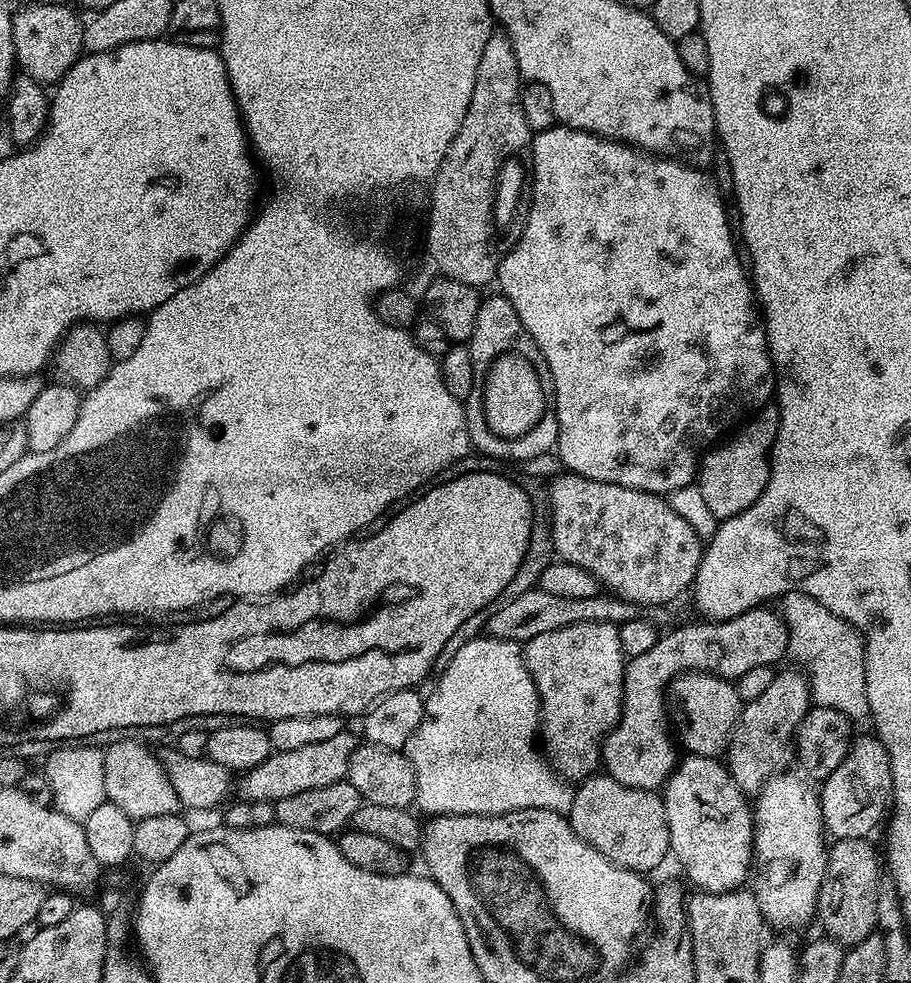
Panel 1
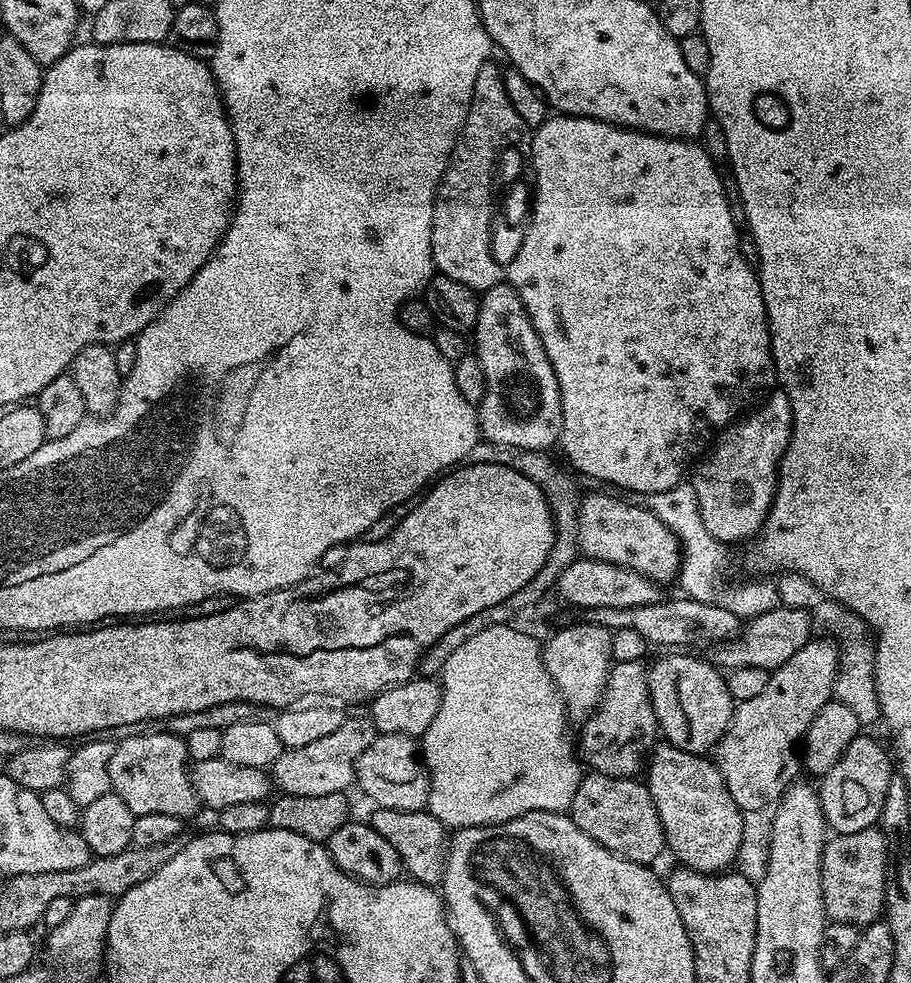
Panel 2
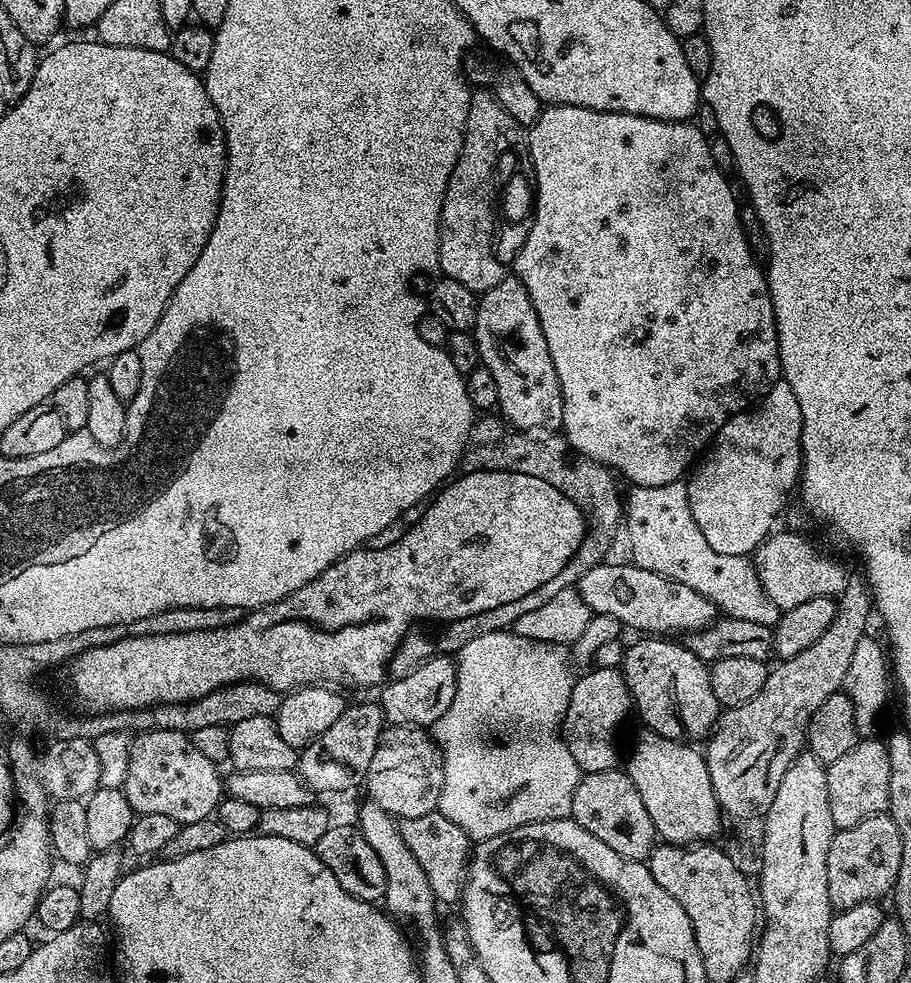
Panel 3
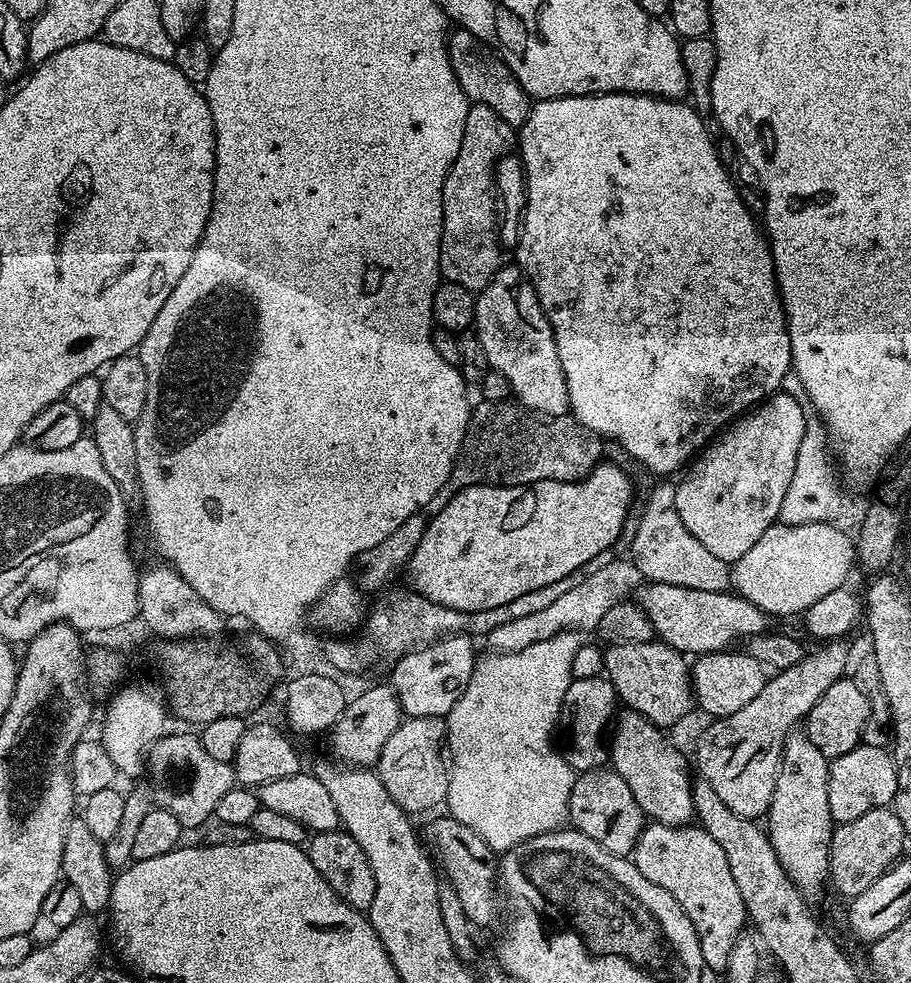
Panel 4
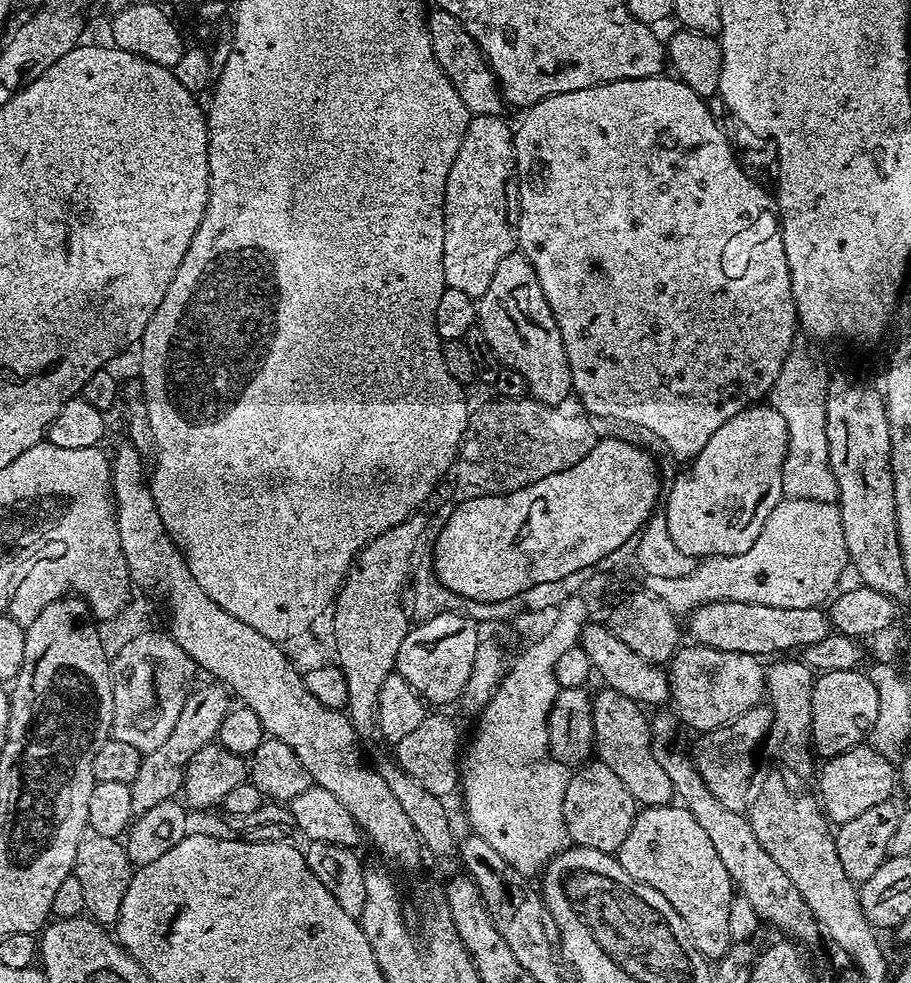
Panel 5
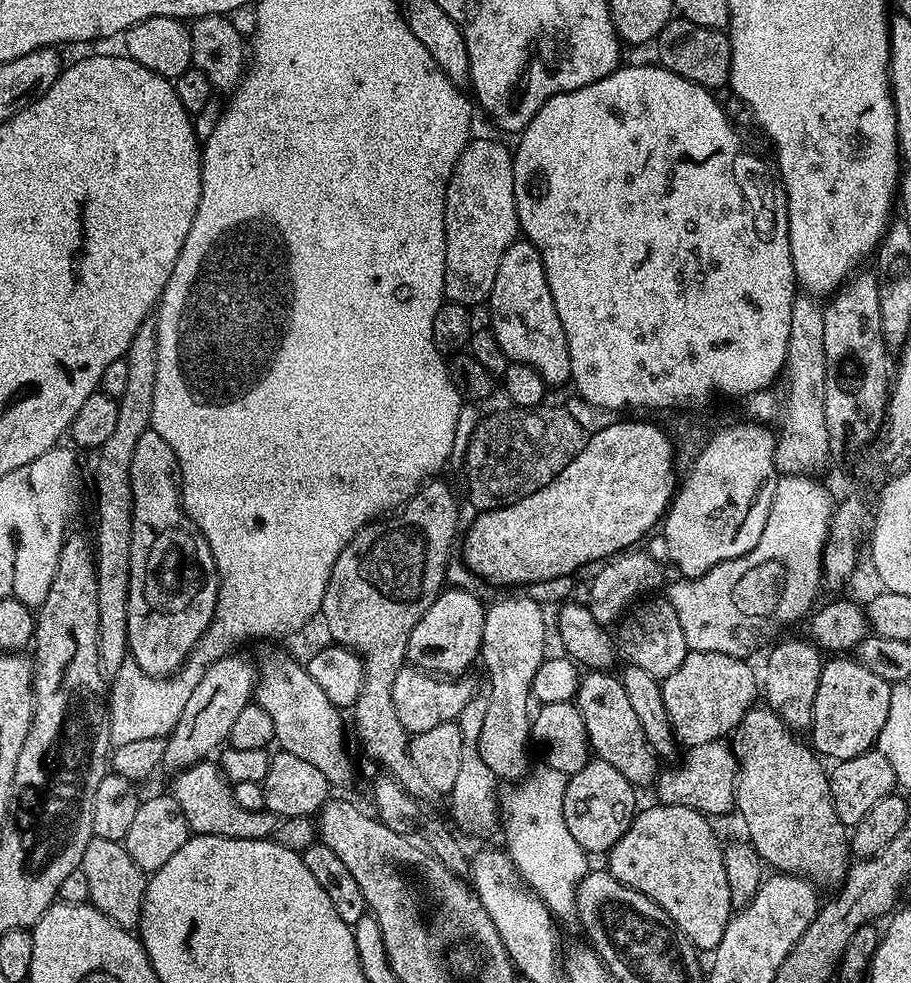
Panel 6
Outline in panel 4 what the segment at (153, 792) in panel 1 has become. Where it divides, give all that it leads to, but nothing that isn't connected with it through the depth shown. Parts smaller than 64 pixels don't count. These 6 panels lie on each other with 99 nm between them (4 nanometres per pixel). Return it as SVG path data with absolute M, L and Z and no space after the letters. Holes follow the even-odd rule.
M176 732L173 736L172 733L166 734L154 742L148 751L146 772L149 777L152 775L155 803L170 810L184 830L196 828L199 824L207 825L213 819L222 794L234 787L233 765L210 758L210 754L202 750L199 735L192 733L191 736L188 732Z

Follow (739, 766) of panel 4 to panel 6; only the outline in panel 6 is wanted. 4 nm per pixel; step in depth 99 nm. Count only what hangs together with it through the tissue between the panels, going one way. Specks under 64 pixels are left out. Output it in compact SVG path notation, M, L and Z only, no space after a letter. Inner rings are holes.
M724 740L706 742L683 753L682 759L664 776L663 803L677 804L703 812L709 818L724 816L733 811L736 802L737 758ZM685 755L685 756L684 756ZM684 756L684 761L683 760ZM681 763L681 764L680 764ZM680 764L680 765L679 765Z

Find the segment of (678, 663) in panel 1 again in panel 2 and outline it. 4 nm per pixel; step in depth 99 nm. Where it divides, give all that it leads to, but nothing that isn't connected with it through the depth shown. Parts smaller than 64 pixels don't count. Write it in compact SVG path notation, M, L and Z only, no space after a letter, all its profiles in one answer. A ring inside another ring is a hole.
M781 606L770 610L770 614L762 614L747 621L734 639L711 645L710 660L724 670L742 666L758 666L771 670L782 666L782 662L789 658L794 658L794 654L798 654L798 650L802 650L802 646L806 646L806 642L813 639L813 636L814 625L806 610ZM644 660L613 663L611 670L608 671L606 686L603 694L600 695L598 706L593 710L591 716L583 721L581 728L584 729L580 732L578 752L583 763L587 767L589 764L589 769L592 772L600 772L603 776L626 776L629 778L636 778L641 775L642 769L658 740L656 715L654 714L654 706L650 702L650 690L648 689L648 668Z

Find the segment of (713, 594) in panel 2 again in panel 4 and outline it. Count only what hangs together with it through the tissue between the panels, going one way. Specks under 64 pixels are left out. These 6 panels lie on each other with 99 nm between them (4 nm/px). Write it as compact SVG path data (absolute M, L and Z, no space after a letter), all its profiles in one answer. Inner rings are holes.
M673 483L660 484L651 492L630 544L628 556L633 567L649 583L686 586L694 590L727 591L732 584L729 563L710 554L706 546L682 525L682 518L674 506L675 497L676 487Z

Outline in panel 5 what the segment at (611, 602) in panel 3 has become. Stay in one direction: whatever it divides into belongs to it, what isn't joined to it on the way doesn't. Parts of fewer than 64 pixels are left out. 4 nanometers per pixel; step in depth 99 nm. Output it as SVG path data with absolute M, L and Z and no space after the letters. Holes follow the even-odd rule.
M710 602L695 608L687 617L686 632L703 648L730 650L767 658L777 654L792 654L797 650L822 642L830 635L828 613L823 607L791 608L790 606L758 606L754 602Z

